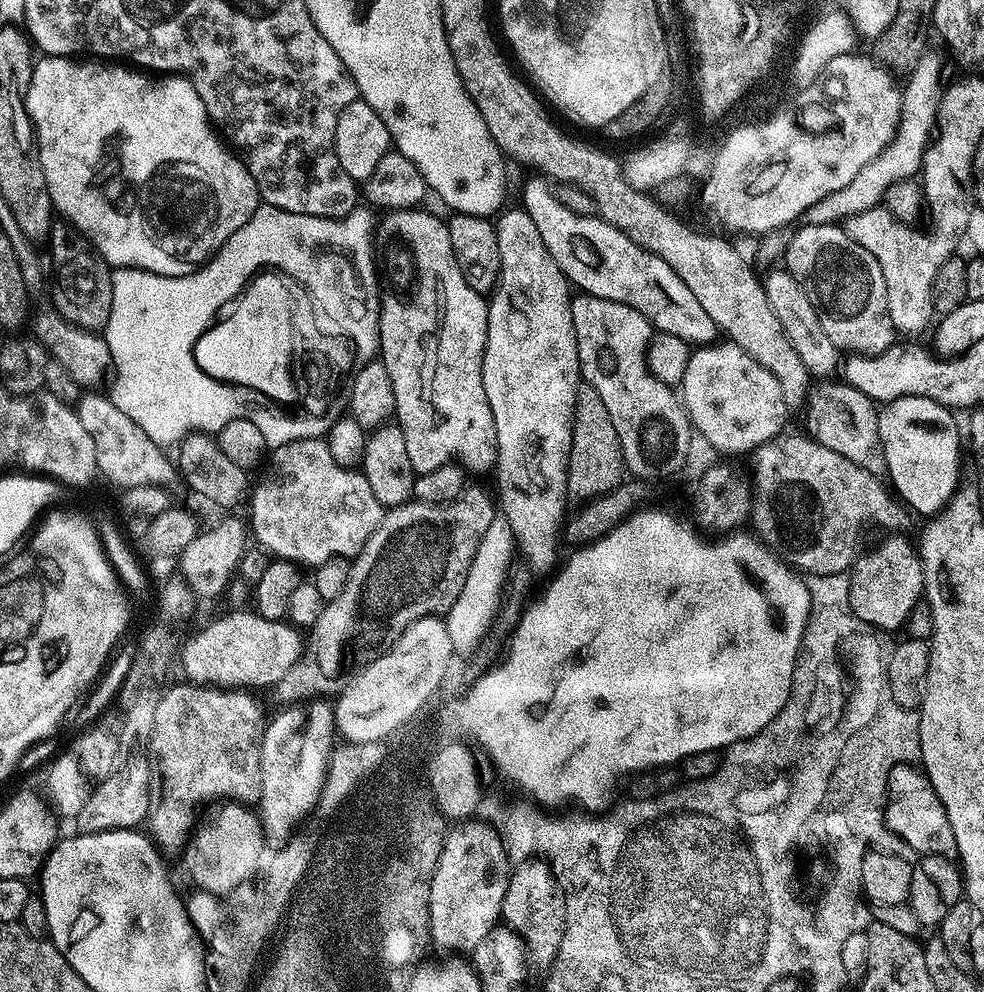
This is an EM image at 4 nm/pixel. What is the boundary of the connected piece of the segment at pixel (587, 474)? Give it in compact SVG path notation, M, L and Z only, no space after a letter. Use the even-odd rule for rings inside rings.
M579 383L576 386L576 408L572 411L572 445L568 455L568 499L587 502L606 494L622 483L626 476L624 455L610 422L610 413L594 386Z

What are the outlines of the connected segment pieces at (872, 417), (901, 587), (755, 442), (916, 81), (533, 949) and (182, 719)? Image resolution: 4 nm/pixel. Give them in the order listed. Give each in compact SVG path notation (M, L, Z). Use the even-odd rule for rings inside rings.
M824 382L821 388L813 387L806 397L808 408L807 435L822 446L830 446L834 454L850 458L854 466L862 466L870 474L883 477L888 470L886 454L882 450L882 438L878 434L877 405L862 390L854 386L837 382Z
M888 534L877 548L872 548L868 553L857 555L853 560L848 576L848 597L850 606L858 618L862 618L867 624L875 628L881 628L883 632L895 633L895 628L903 629L908 620L908 615L914 610L914 606L924 596L924 567L920 561L920 553L917 545L912 544L904 537L904 534Z
M731 342L700 346L688 357L682 385L682 403L693 429L712 448L728 456L755 452L759 444L785 431L790 409L782 398L778 378L766 370L746 350Z
M925 51L917 64L912 65L907 73L908 81L902 84L899 115L896 127L888 141L872 159L857 169L852 178L838 190L828 192L817 200L810 209L810 220L814 224L840 224L849 216L857 216L866 210L877 207L883 201L886 190L894 182L913 179L921 171L924 163L924 151L934 136L936 115L940 113L940 60L932 53Z
M528 858L516 864L516 873L513 871L508 878L502 918L524 941L529 965L533 969L547 970L556 961L556 955L562 946L562 934L566 930L567 902L565 893L556 889L558 880L553 869L548 869L543 862L545 861L540 858Z
M183 682L160 693L158 711L154 713L154 730L148 739L150 763L158 777L158 791L146 821L147 831L161 853L183 853L197 827L196 811L211 800L235 802L252 806L259 801L262 790L260 747L264 741L266 715L253 693Z

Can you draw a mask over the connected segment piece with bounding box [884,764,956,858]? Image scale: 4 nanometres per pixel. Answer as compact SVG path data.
M899 764L888 775L888 798L884 809L886 826L914 826L914 840L928 840L929 856L956 856L954 830L950 830L950 818L938 798L932 783L919 767Z

